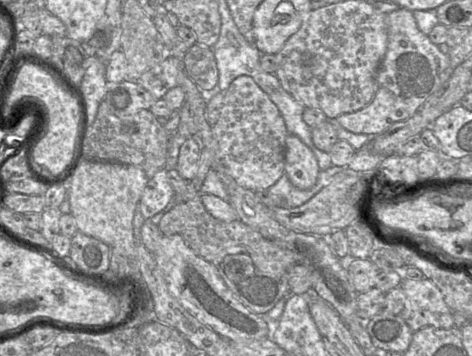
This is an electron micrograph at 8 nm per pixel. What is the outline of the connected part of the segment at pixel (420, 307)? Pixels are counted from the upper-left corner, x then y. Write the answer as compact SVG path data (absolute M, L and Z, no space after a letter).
M404 278L401 287L405 294L401 316L414 332L426 326L442 329L455 327L452 310L431 280Z

